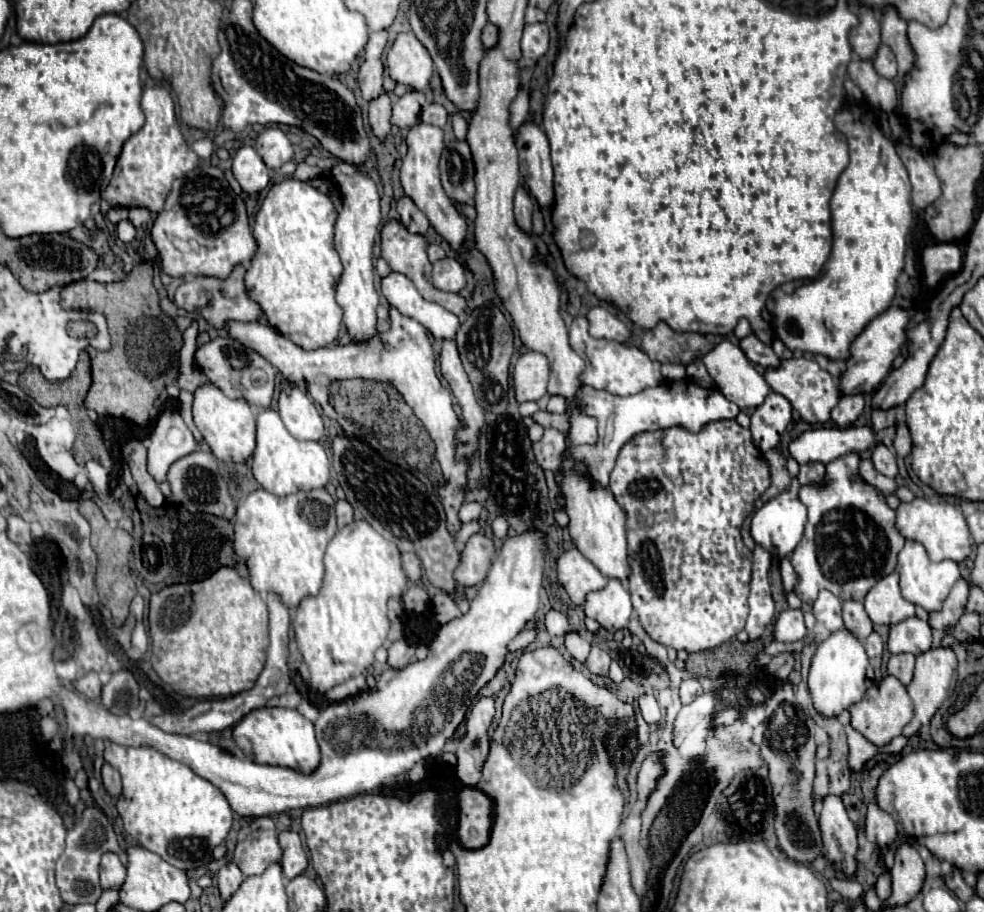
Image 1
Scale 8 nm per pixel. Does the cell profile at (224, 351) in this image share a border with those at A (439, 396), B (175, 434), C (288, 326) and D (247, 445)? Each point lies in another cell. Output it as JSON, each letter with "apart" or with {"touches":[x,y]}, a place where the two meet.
{"A":{"touches":[254,350]},"B":"apart","C":"apart","D":{"touches":[232,398]}}

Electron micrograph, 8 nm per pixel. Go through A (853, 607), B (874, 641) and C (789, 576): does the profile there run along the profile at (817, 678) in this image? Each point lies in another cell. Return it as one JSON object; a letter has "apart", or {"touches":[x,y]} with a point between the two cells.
{"A":{"touches":[853,634]},"B":{"touches":[866,652]},"C":"apart"}

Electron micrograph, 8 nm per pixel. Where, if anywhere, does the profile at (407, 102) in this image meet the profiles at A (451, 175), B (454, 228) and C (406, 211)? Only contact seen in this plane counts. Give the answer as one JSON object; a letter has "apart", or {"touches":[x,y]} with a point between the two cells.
{"A":"apart","B":{"touches":[412,126]},"C":"apart"}

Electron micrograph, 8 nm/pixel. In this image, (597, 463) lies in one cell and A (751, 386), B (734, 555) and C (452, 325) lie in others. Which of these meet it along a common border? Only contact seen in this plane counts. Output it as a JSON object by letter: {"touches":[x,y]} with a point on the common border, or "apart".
{"A":{"touches":[727,398]},"B":{"touches":[626,442]},"C":"apart"}

